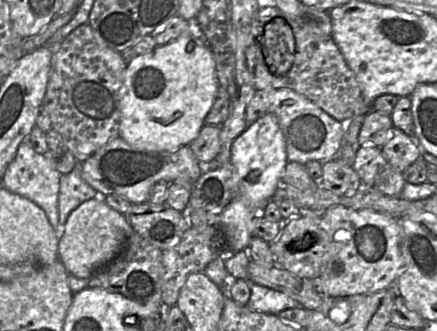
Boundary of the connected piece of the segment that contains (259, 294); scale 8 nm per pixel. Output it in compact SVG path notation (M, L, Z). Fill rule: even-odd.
M250 284L251 294L246 306L257 312L277 315L281 311L300 307L300 304L288 295L257 284Z

